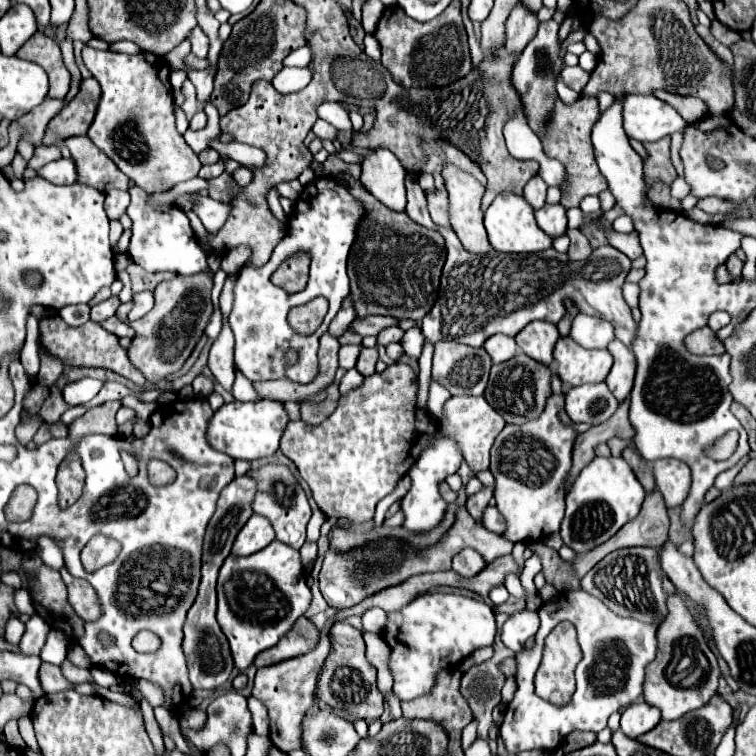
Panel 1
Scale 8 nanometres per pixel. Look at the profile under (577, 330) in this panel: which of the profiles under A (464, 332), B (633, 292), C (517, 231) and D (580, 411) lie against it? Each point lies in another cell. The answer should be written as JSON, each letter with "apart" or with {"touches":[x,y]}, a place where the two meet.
{"A":{"touches":[603,319]},"B":"apart","C":"apart","D":"apart"}

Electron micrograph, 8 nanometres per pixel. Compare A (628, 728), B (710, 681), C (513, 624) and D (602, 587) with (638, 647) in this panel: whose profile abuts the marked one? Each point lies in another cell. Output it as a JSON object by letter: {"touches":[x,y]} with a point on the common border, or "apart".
{"A":{"touches":[629,704]},"B":{"touches":[652,661]},"C":{"touches":[539,623]},"D":{"touches":[615,612]}}

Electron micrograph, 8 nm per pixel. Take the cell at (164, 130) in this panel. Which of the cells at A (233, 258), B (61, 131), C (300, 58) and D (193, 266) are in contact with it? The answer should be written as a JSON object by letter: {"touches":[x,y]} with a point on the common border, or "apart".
{"A":"apart","B":{"touches":[97,104]},"C":"apart","D":{"touches":[142,188]}}

